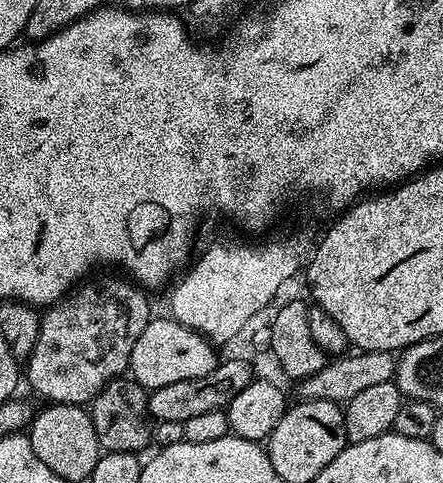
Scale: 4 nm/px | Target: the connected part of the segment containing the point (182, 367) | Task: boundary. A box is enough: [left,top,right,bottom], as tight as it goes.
[128,316,220,392]

